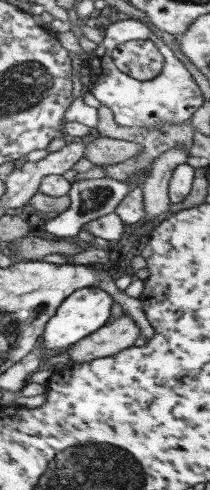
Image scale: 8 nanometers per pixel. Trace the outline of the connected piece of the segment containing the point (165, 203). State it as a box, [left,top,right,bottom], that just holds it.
[139,148,189,224]

